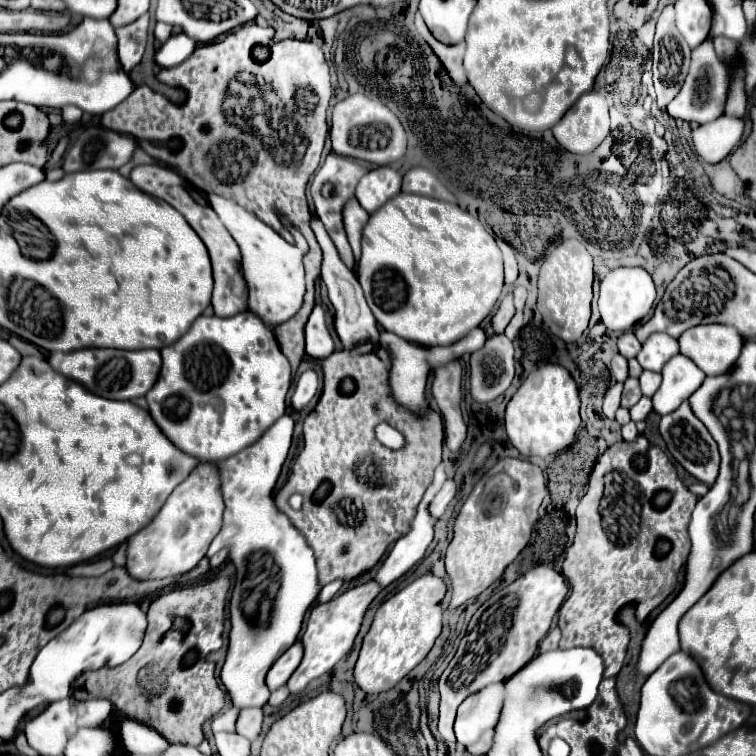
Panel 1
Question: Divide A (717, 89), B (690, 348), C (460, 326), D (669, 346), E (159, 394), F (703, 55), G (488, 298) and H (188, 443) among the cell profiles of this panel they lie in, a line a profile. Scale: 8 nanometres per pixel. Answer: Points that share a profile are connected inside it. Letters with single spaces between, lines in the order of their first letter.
A F
B
C G
D
E H

